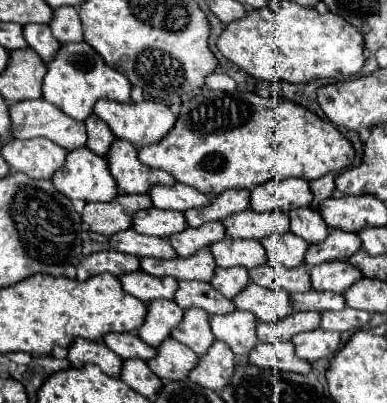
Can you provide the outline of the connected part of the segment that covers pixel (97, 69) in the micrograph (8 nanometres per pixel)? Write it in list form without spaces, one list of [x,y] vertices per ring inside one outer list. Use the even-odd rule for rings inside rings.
[[[71,43],[61,45],[57,57],[47,63],[49,71],[43,79],[43,99],[57,105],[63,113],[77,121],[85,121],[89,115],[93,115],[93,107],[99,99],[109,99],[117,103],[133,103],[131,101],[131,83],[129,79],[115,71],[113,67],[105,65],[105,61],[99,57],[99,53],[83,43]]]

